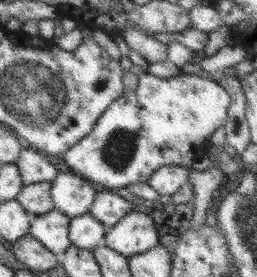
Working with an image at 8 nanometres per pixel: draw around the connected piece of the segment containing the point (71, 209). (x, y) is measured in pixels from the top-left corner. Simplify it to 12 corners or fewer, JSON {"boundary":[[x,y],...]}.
{"boundary":[[59,172],[50,187],[55,209],[70,218],[88,213],[94,186]]}

